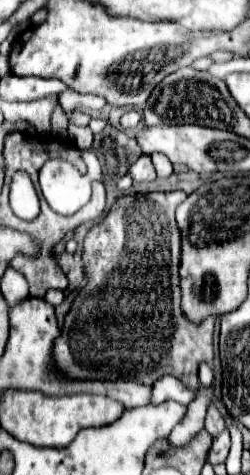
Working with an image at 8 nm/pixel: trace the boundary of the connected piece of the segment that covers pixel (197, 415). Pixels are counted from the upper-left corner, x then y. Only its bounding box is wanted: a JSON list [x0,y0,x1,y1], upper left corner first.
[169,386,213,446]

